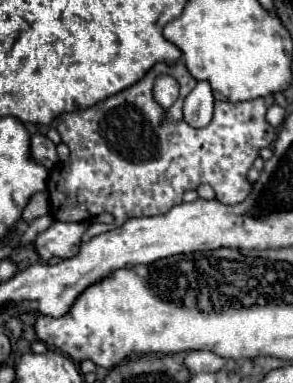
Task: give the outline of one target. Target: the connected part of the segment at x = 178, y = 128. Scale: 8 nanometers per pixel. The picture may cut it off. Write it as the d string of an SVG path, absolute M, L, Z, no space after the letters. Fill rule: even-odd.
M182 61L174 63L156 63L138 83L132 87L84 109L62 113L56 119L56 129L60 131L62 141L70 147L70 159L58 163L48 177L48 195L50 195L50 215L54 221L88 221L100 213L112 213L112 225L92 225L86 231L86 239L92 239L100 233L120 227L132 217L152 217L168 213L174 205L182 203L186 191L198 189L202 183L208 183L216 191L216 199L224 205L236 205L248 197L252 185L246 181L246 173L262 147L270 147L276 139L276 129L266 121L266 111L274 105L274 95L258 97L252 101L216 101L214 117L204 129L190 127L182 117L182 101L194 89L196 79L186 71ZM162 73L168 73L178 79L180 95L170 109L160 107L152 99L154 79Z

